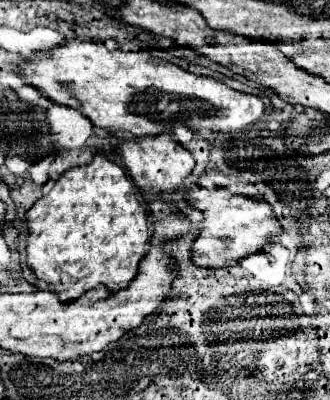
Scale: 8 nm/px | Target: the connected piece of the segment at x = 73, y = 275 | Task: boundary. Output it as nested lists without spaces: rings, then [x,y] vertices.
[[[96,154],[88,166],[64,172],[52,190],[26,212],[26,228],[26,264],[36,278],[48,282],[52,292],[60,296],[60,302],[72,302],[82,292],[100,284],[104,284],[108,292],[126,288],[136,278],[138,264],[150,250],[148,212],[138,200],[126,170],[118,162],[108,160],[104,154]]]

